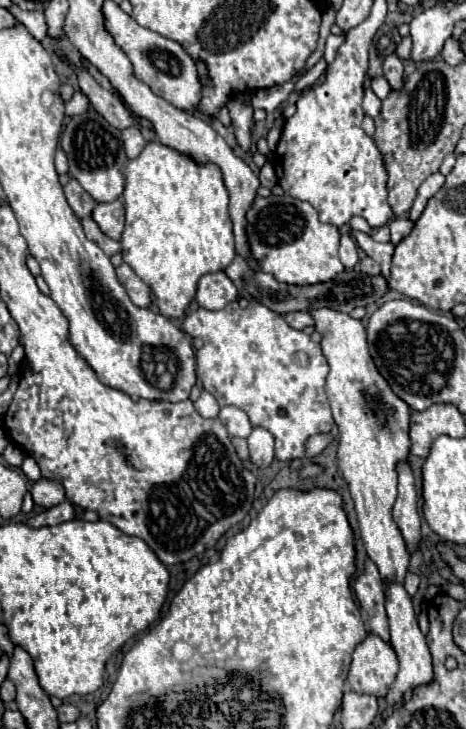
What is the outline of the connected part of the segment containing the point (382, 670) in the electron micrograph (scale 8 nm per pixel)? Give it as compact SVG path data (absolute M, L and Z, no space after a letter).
M378 635L368 637L356 647L348 673L348 685L356 693L386 697L398 673L398 659L394 649Z

